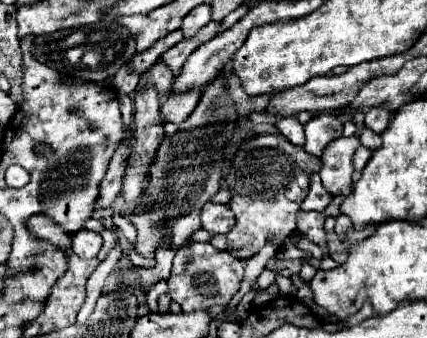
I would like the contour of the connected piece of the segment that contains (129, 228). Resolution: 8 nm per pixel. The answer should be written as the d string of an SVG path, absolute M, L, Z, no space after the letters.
M114 212L112 215L113 223L115 226L117 226L125 237L128 239L128 241L134 245L136 237L137 237L137 231L136 228L130 223L130 221L125 220L119 213Z

